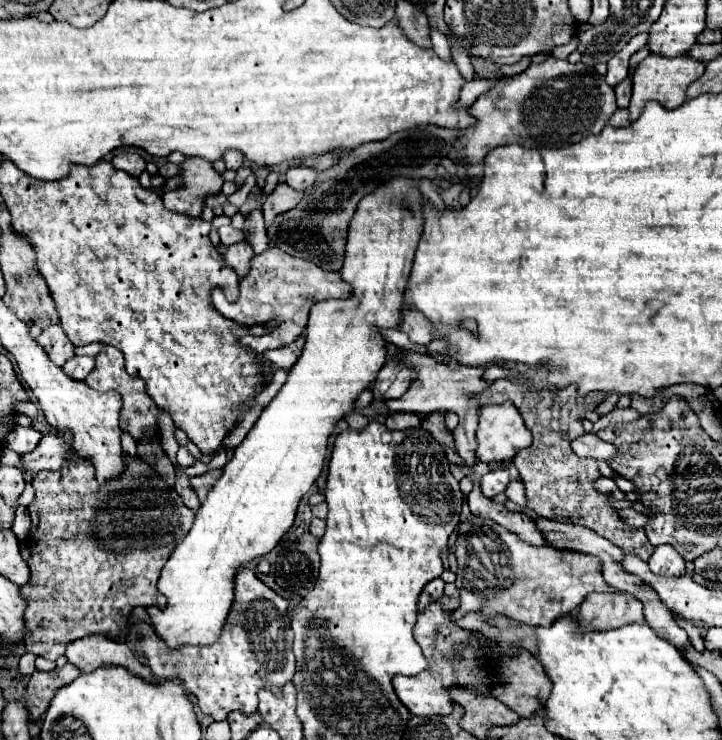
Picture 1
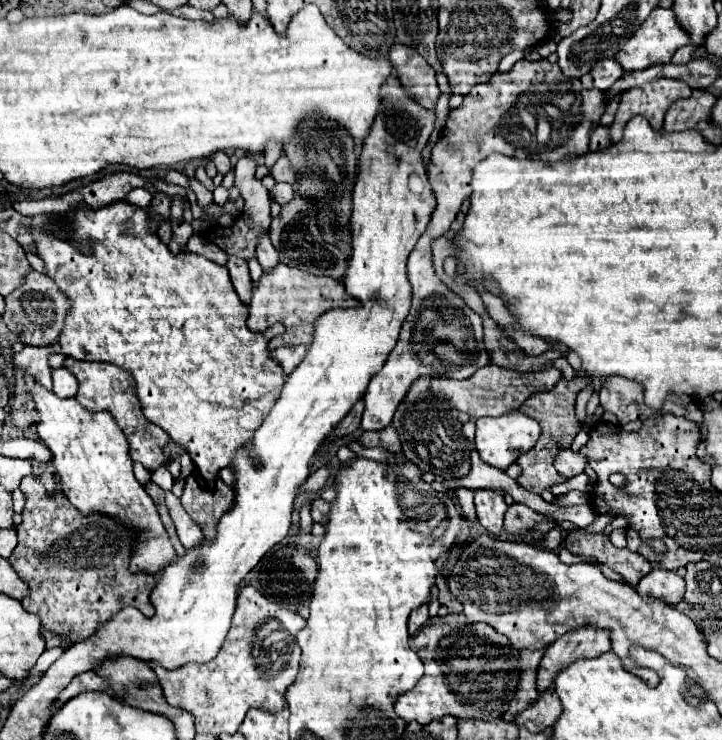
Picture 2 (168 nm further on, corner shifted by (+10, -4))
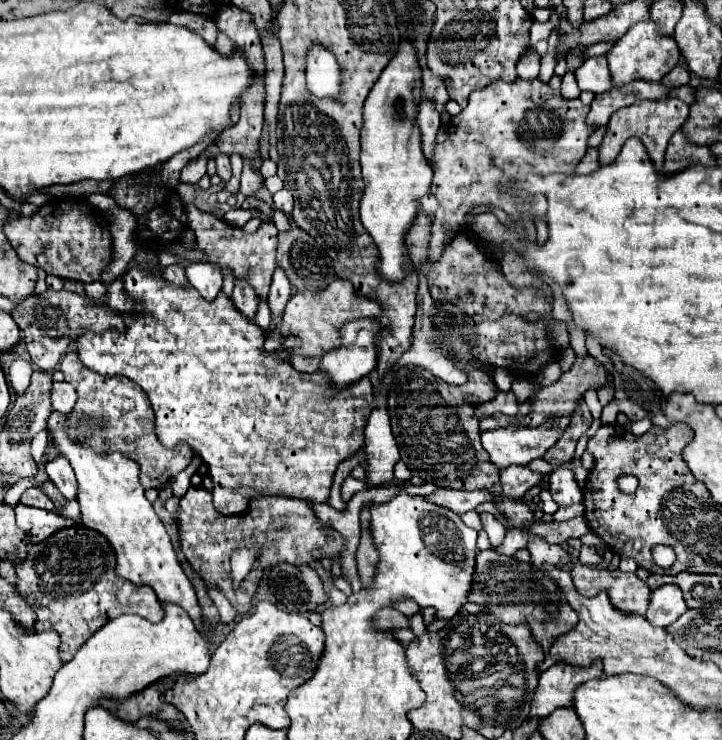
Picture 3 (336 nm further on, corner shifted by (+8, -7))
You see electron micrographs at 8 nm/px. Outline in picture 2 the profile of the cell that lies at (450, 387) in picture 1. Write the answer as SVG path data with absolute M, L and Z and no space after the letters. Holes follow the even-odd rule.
M488 364L484 368L478 368L470 378L464 380L450 380L450 378L432 378L430 380L430 394L436 398L446 398L446 402L456 408L458 412L468 414L470 418L480 418L480 416L500 416L506 412L516 410L526 396L530 396L536 390L550 390L558 380L562 378L560 370L548 368L540 372L516 372L508 370L496 364Z

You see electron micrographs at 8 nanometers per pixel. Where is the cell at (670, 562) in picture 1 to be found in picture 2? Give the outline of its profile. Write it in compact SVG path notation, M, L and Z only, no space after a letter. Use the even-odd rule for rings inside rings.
M654 564L652 570L636 586L640 596L658 598L670 606L682 602L684 588L686 588L684 578L678 572L662 568L660 564Z

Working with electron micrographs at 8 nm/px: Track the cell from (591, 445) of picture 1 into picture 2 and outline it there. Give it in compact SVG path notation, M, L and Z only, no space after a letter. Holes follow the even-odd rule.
M566 448L566 450L558 452L558 456L554 458L554 466L562 476L572 478L572 476L584 472L588 462L586 462L586 456L582 456L580 452L574 452L574 450Z

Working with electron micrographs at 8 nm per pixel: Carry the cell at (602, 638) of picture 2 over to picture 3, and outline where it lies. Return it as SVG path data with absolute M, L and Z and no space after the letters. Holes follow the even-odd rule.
M596 661L590 667L572 667L566 663L554 665L540 675L536 695L532 699L530 717L544 719L558 707L572 707L572 693L576 685L598 679L602 675L602 663Z

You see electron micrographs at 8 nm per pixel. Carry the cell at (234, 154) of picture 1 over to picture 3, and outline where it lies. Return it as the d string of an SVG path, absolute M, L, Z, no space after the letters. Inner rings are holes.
M216 155L216 173L222 181L230 179L230 157L228 155Z

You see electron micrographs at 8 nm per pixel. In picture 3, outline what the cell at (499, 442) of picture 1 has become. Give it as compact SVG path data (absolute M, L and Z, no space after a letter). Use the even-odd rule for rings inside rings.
M559 418L546 420L542 427L504 427L484 431L482 445L490 455L490 463L498 469L506 469L510 465L528 465L530 461L544 457L544 453L562 437L563 427L556 427Z

